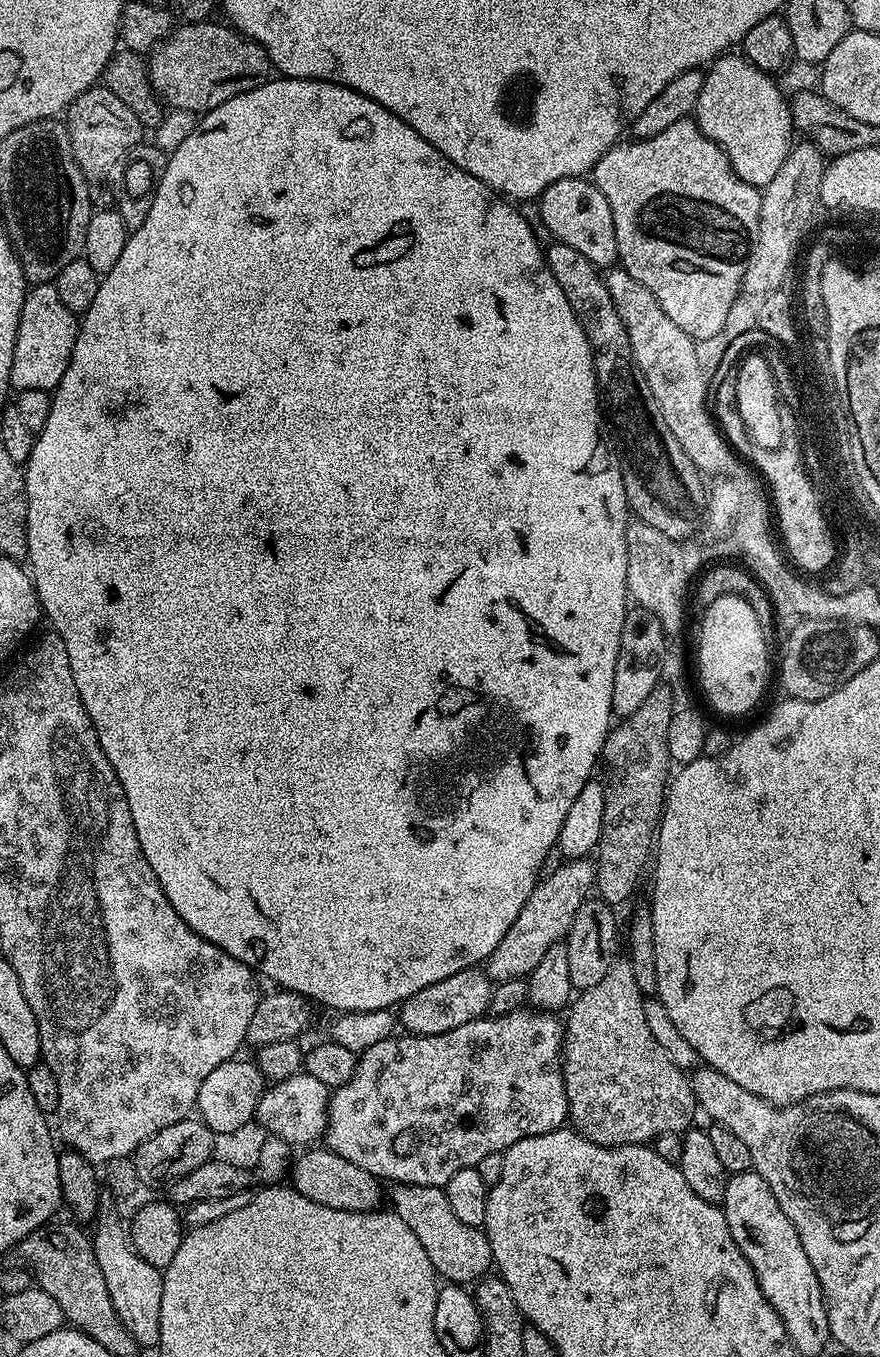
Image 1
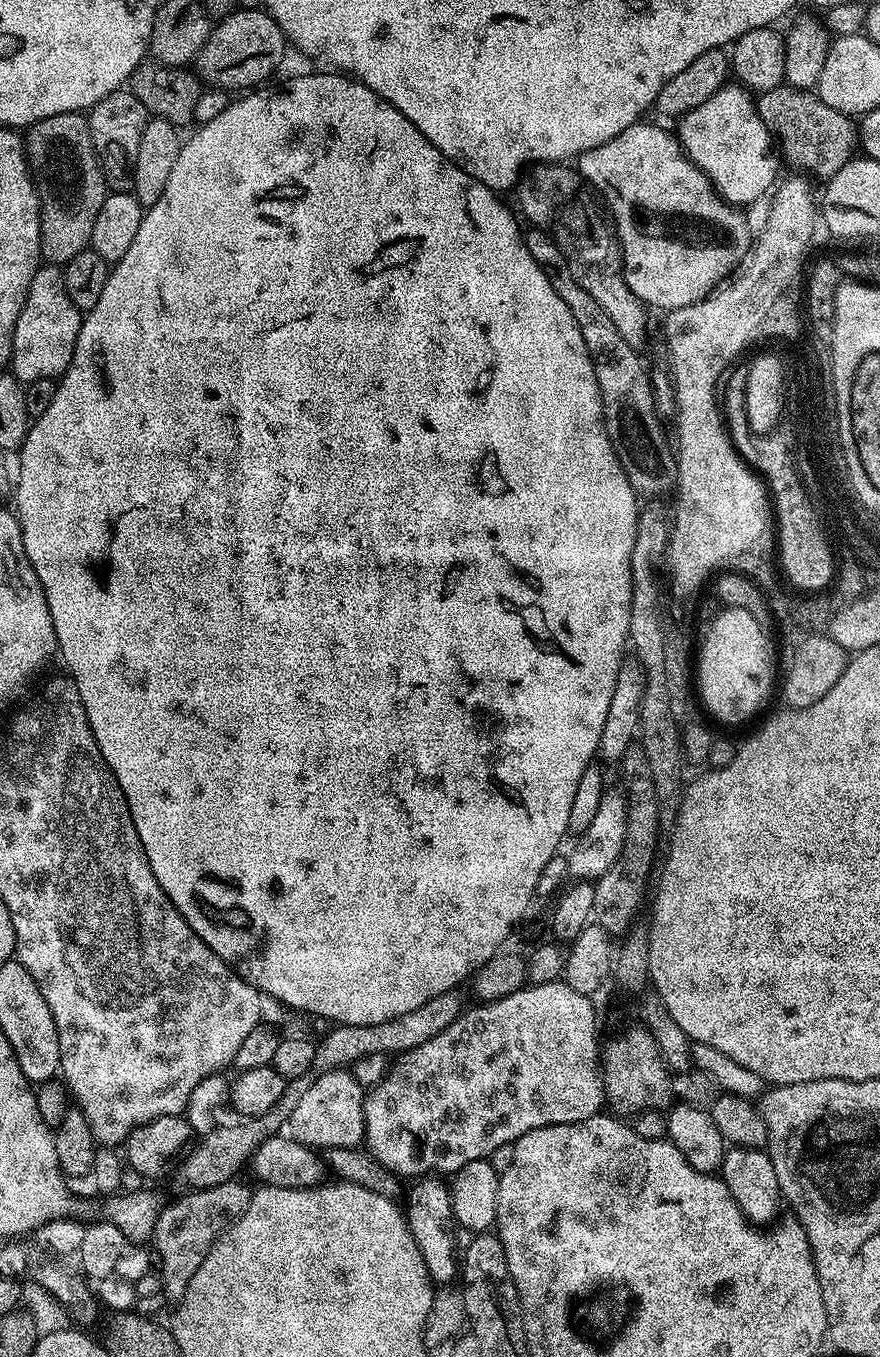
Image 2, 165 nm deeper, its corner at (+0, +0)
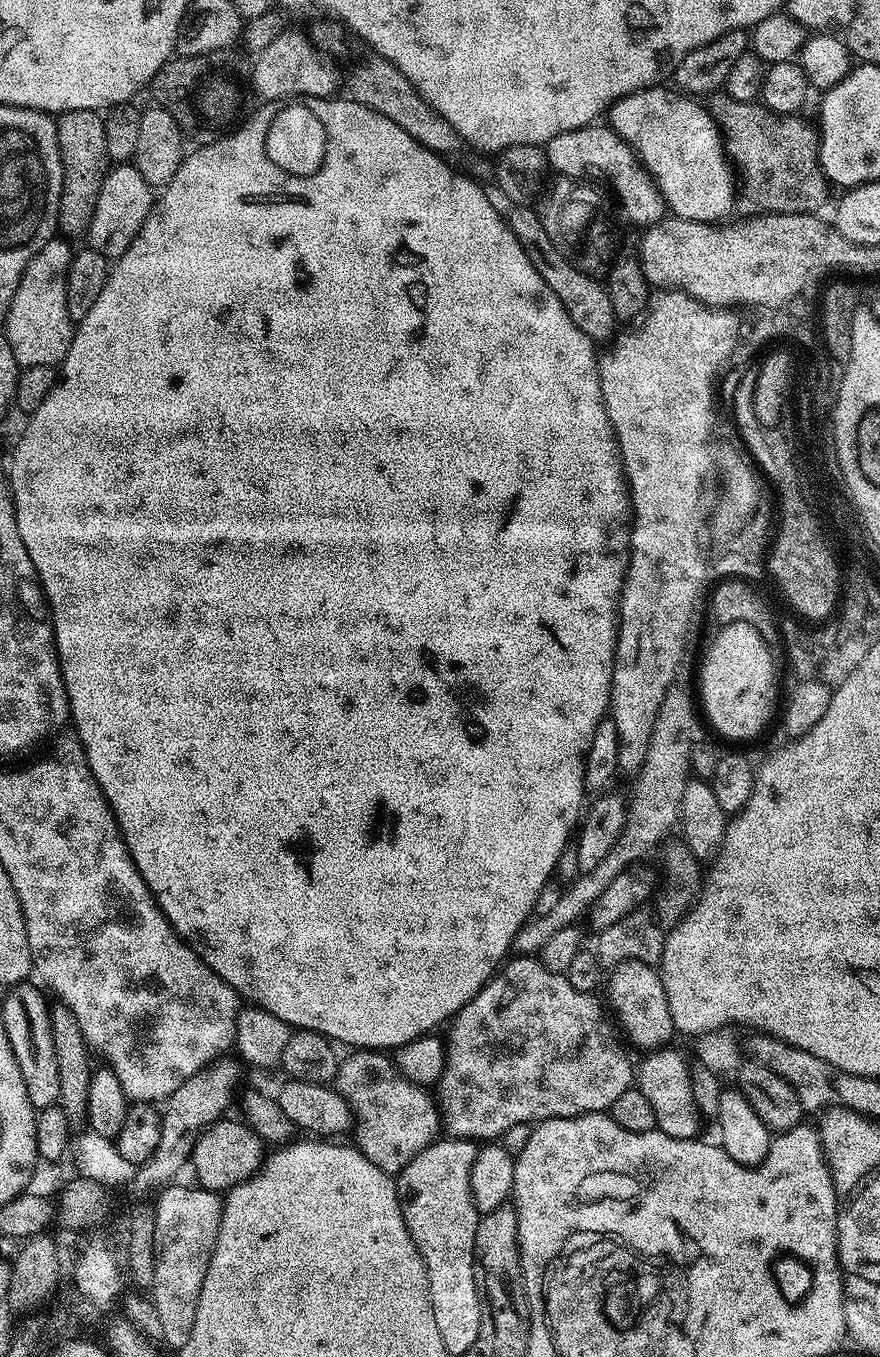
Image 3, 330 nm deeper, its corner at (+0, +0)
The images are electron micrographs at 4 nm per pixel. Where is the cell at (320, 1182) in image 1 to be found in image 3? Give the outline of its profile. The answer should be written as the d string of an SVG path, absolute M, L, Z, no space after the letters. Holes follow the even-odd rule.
M221 1118L215 1124L205 1128L196 1140L190 1161L190 1172L196 1175L195 1183L201 1188L227 1193L229 1188L251 1180L260 1170L266 1159L266 1145L257 1132L253 1132L247 1123L235 1124L229 1118Z

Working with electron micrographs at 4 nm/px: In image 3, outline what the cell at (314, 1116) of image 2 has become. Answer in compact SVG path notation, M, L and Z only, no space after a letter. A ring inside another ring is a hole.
M356 1050L339 1061L336 1065L336 1078L334 1087L339 1092L341 1099L352 1111L354 1117L354 1132L356 1128L355 1147L359 1148L361 1154L370 1158L374 1166L378 1166L389 1174L398 1174L422 1151L427 1144L437 1139L440 1115L437 1107L430 1099L429 1093L417 1084L411 1084L405 1076L399 1075L395 1063L388 1060L383 1051L380 1050Z

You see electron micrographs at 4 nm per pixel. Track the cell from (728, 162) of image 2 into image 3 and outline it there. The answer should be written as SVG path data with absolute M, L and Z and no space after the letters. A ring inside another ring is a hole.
M668 86L644 88L624 96L606 113L607 123L632 147L640 162L651 173L660 188L667 211L681 220L716 222L732 208L732 199L738 192L738 180L726 151L726 143L711 111L699 99Z

